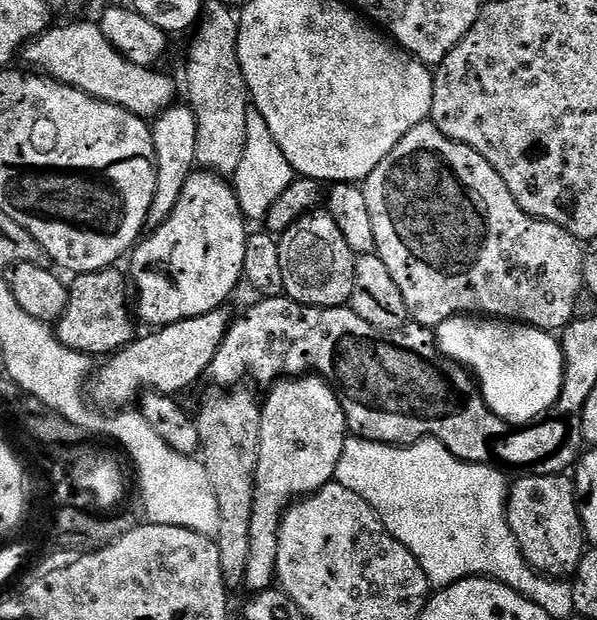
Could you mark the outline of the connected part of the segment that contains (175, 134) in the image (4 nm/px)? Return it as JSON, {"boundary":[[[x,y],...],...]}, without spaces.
{"boundary":[[[172,106],[160,116],[154,117],[151,124],[151,137],[155,151],[155,169],[157,170],[157,194],[153,198],[153,206],[149,210],[148,225],[158,226],[173,214],[177,206],[177,198],[181,198],[181,190],[185,182],[196,171],[195,155],[197,154],[197,132],[199,123],[195,112],[189,106]]]}

